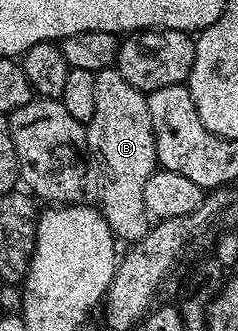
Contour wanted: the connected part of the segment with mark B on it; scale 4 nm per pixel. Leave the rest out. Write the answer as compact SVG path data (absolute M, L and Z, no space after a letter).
M117 68L99 70L94 76L94 83L96 108L92 112L92 120L86 126L86 150L92 165L93 177L94 174L96 176L96 194L100 200L98 206L115 238L133 244L140 241L149 230L150 217L144 204L144 186L148 176L152 176L154 171L159 169L152 115L148 112L146 95L132 88L132 84L128 84L128 80L120 76Z

